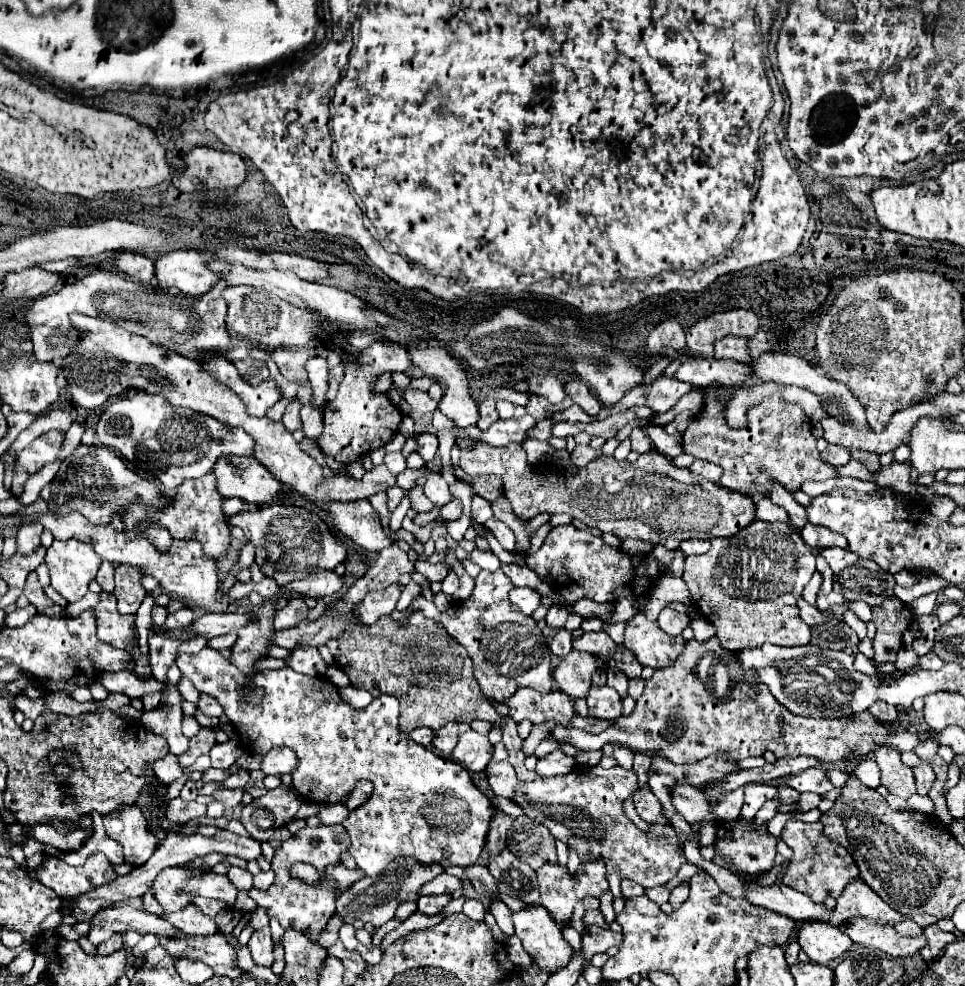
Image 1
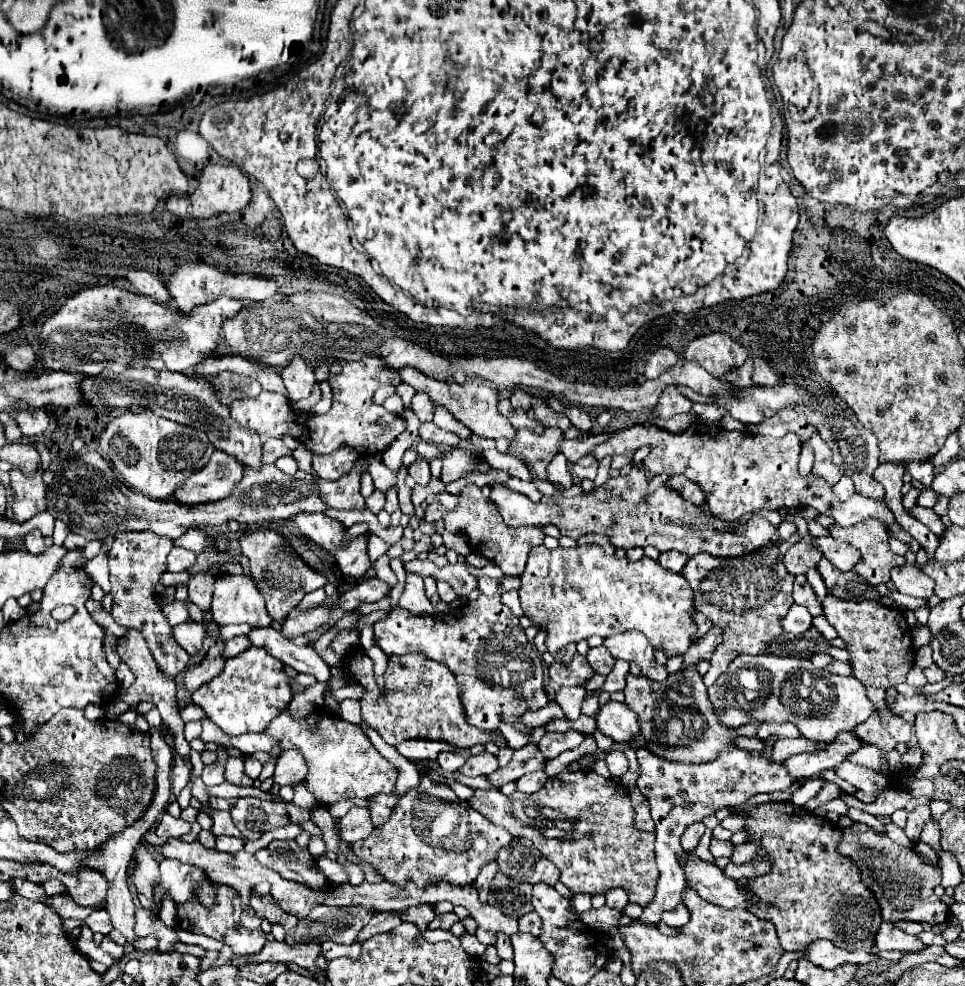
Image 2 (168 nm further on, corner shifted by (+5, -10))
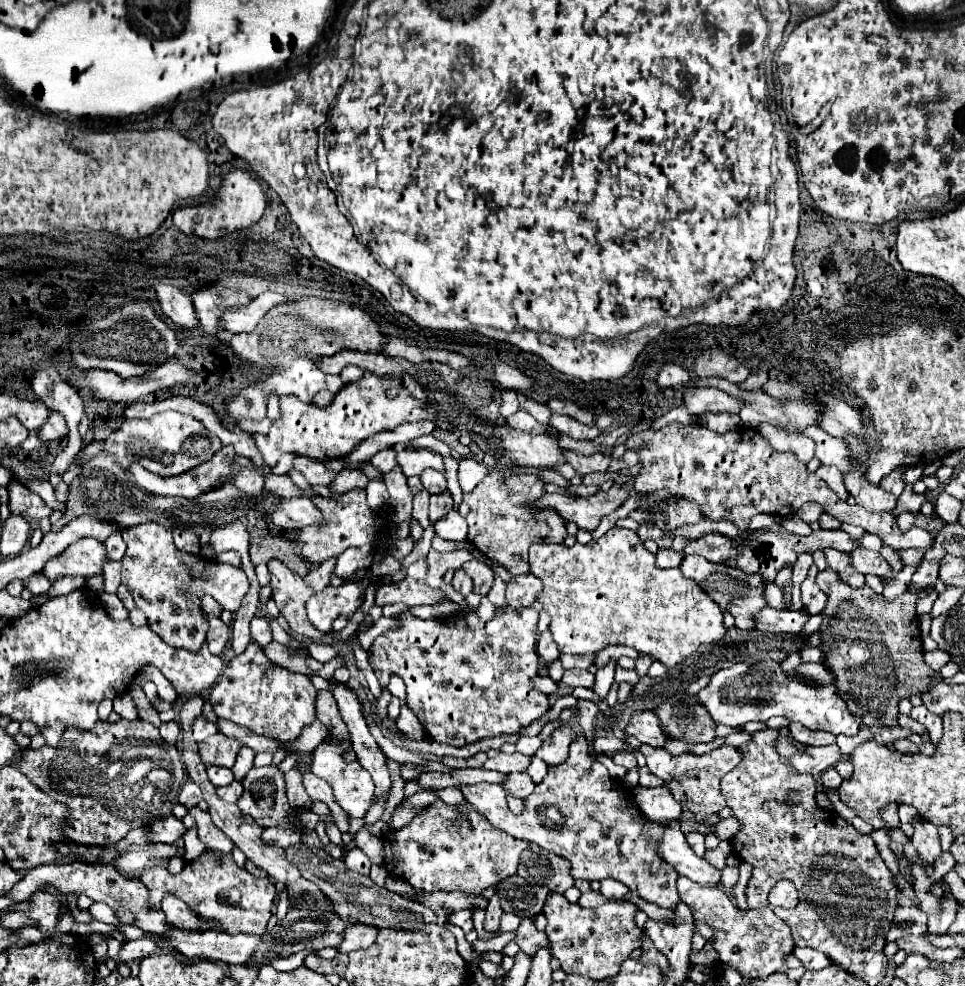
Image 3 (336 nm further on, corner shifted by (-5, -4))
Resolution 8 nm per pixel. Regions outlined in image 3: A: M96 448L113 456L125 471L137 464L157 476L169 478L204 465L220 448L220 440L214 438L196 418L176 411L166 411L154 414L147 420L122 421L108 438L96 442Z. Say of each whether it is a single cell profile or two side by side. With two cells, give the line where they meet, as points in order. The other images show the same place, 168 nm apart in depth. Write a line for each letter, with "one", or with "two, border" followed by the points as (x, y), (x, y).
A: one

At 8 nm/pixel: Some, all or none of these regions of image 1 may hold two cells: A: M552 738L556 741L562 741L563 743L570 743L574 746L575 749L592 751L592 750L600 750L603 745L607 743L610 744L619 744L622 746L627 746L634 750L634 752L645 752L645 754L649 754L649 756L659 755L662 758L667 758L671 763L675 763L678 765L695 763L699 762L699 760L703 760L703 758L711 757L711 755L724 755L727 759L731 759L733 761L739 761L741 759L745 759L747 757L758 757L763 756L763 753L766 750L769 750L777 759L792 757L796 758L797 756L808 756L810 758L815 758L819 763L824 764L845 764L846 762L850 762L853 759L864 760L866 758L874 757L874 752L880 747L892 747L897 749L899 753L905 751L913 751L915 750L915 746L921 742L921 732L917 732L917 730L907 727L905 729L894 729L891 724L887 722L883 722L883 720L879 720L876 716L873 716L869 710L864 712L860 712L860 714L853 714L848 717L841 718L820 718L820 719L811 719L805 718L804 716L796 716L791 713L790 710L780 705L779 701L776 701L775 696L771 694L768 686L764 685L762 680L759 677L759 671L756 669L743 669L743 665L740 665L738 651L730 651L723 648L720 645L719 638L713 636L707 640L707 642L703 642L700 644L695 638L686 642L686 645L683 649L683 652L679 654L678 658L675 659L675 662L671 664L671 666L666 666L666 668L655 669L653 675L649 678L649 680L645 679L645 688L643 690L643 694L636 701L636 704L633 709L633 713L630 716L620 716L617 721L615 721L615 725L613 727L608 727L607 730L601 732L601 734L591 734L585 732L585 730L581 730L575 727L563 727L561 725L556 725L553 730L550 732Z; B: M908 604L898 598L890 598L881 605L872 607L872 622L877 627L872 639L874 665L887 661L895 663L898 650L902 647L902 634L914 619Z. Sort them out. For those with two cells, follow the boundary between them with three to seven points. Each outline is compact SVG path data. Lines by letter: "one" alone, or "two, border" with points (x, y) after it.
A: one
B: one

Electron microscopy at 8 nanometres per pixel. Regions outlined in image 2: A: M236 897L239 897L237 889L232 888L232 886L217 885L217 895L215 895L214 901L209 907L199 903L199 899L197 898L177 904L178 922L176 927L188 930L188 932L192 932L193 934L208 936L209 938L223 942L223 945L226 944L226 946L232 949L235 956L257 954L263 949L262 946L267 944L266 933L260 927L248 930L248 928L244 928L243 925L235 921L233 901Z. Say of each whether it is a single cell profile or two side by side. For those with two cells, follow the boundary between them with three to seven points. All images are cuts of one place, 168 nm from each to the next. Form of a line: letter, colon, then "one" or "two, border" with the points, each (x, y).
A: one

